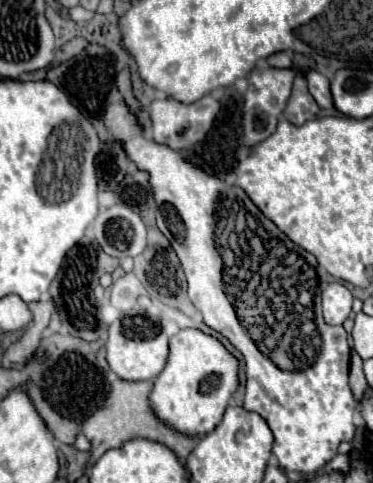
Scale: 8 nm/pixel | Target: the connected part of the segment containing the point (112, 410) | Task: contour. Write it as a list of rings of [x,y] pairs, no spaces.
[[[117,380],[109,392],[109,398],[105,400],[105,406],[101,410],[97,410],[97,414],[91,414],[85,422],[83,422],[83,434],[91,440],[91,458],[93,462],[99,460],[107,450],[121,446],[127,440],[133,438],[147,438],[147,440],[155,440],[161,442],[165,446],[169,446],[181,462],[187,462],[189,454],[193,452],[197,438],[195,436],[187,436],[181,434],[177,430],[173,430],[171,426],[167,426],[165,422],[161,422],[149,402],[149,394],[151,394],[153,382],[127,382],[127,380]]]

